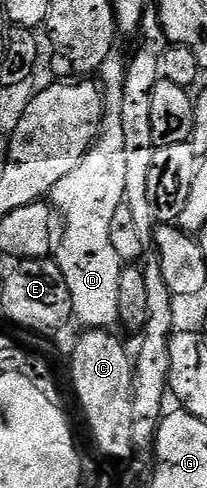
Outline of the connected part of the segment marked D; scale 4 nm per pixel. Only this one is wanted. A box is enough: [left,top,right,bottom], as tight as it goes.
[49,43,128,330]

